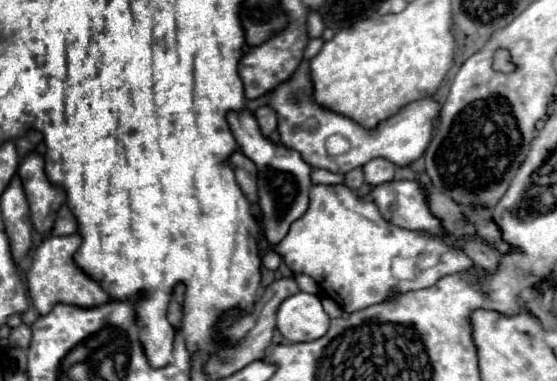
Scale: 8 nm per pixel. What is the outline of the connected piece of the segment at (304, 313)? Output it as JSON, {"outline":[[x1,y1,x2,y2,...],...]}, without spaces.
{"outline":[[299,291,281,303,277,329,291,343,315,341,327,333,329,315,323,311,317,295]]}

